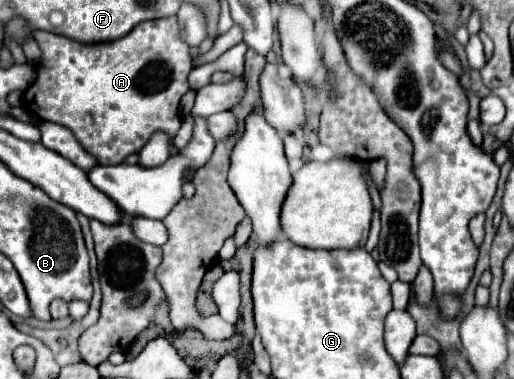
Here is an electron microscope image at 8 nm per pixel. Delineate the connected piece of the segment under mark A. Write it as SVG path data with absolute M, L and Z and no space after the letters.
M175 16L141 22L127 36L105 44L79 44L71 38L49 34L43 30L35 30L33 36L41 48L41 60L35 66L35 82L23 94L25 108L39 120L55 122L69 128L79 144L89 154L93 154L99 164L121 164L123 158L139 152L155 132L165 132L171 140L175 138L181 126L179 100L189 90L187 74L193 68L189 46L179 38Z

